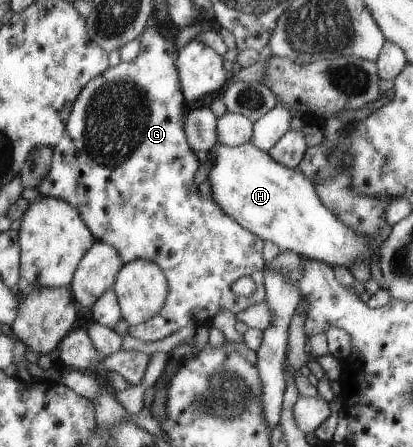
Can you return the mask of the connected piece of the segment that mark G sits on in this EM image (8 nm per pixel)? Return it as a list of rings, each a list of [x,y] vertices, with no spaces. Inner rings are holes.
[[[148,26],[144,32],[137,37],[140,42],[140,52],[136,54],[135,58],[130,61],[120,61],[116,66],[108,68],[103,74],[96,76],[91,82],[87,84],[87,87],[79,93],[79,97],[75,100],[74,106],[71,108],[71,115],[68,116],[68,125],[66,132],[60,144],[53,148],[53,164],[48,172],[48,176],[42,180],[40,188],[37,191],[42,196],[50,196],[50,198],[58,198],[58,200],[66,200],[68,204],[72,205],[72,208],[77,209],[79,216],[84,221],[84,224],[92,232],[92,237],[95,241],[106,242],[114,246],[120,258],[124,263],[132,260],[150,260],[157,264],[160,269],[166,274],[168,284],[167,301],[164,302],[162,310],[156,315],[152,316],[152,319],[146,320],[146,322],[126,327],[126,333],[139,341],[155,342],[161,340],[164,337],[169,336],[176,330],[186,326],[187,324],[193,324],[195,328],[204,326],[208,321],[211,321],[216,312],[220,310],[228,310],[232,314],[240,312],[250,306],[250,304],[258,304],[265,300],[264,289],[264,260],[262,260],[262,240],[259,237],[254,236],[248,232],[247,229],[241,228],[235,221],[232,221],[230,217],[226,216],[220,208],[212,202],[212,200],[203,200],[198,192],[198,184],[196,184],[196,170],[199,168],[200,159],[188,145],[186,134],[184,133],[184,120],[187,118],[188,105],[184,101],[181,94],[182,86],[178,84],[179,76],[176,76],[176,68],[174,68],[174,60],[176,60],[176,52],[174,52],[174,36],[166,30],[160,30],[158,26]],[[124,148],[130,148],[132,152],[124,158]],[[248,276],[254,281],[256,288],[252,294],[248,294],[246,297],[237,296],[230,290],[230,285],[238,278]]]

